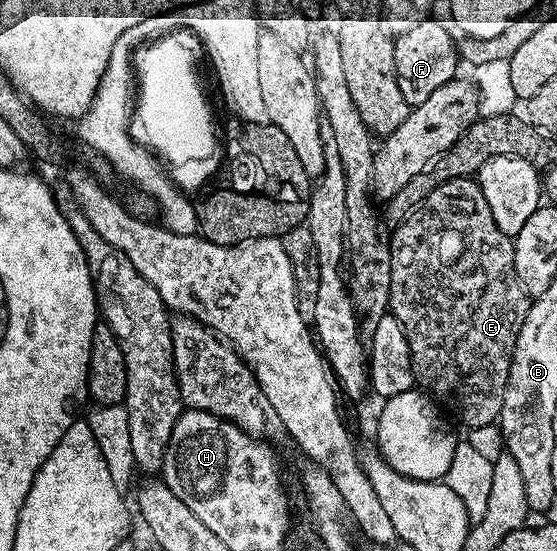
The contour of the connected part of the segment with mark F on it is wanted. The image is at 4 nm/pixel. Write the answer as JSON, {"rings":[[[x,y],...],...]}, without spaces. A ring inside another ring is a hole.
{"rings":[[[436,16],[424,18],[410,27],[405,34],[395,39],[394,72],[398,80],[398,89],[411,108],[422,104],[437,88],[442,88],[450,79],[457,77],[458,46],[452,34],[436,19]]]}

